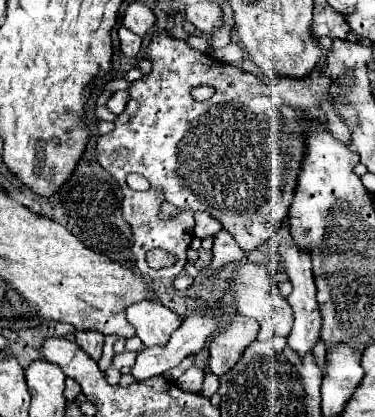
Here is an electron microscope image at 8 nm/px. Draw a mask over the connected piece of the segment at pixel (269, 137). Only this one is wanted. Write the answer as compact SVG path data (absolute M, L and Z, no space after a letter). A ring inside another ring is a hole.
M168 32L156 34L148 42L144 58L152 62L152 72L130 84L130 100L124 112L116 116L114 130L110 134L98 136L96 156L100 166L120 184L122 216L132 228L132 254L136 258L138 270L152 278L174 278L186 264L186 248L192 240L194 212L198 210L204 210L220 220L222 226L234 236L238 246L246 252L260 246L282 226L282 218L288 214L288 204L294 192L298 160L302 160L302 126L296 122L296 118L300 114L306 114L326 124L326 116L320 110L320 100L328 96L326 92L330 78L324 76L322 70L318 70L318 74L312 74L312 80L278 78L278 92L270 92L270 84L262 84L254 74L242 72L230 64L222 64L210 54L190 48L184 38L174 38ZM202 84L214 86L216 92L212 98L196 102L190 92ZM134 172L142 174L152 184L152 190L130 190L126 184L126 176ZM162 192L164 200L172 202L180 210L172 218L160 216ZM152 248L166 250L176 258L176 262L170 268L150 268L146 262L146 254Z

